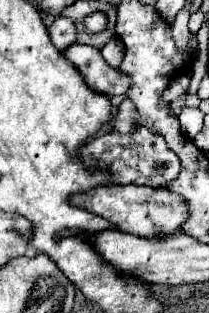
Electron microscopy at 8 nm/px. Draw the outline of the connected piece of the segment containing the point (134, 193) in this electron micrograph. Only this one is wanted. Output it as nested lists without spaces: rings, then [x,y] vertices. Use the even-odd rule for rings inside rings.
[[[96,186],[94,190],[88,190],[84,194],[70,196],[72,206],[84,208],[96,216],[106,218],[116,230],[136,234],[142,238],[160,238],[174,232],[180,232],[180,224],[188,218],[188,206],[178,194],[172,194],[166,188],[150,188],[150,186]]]

